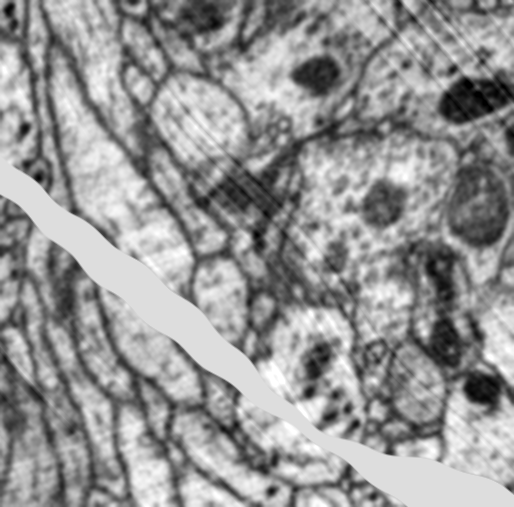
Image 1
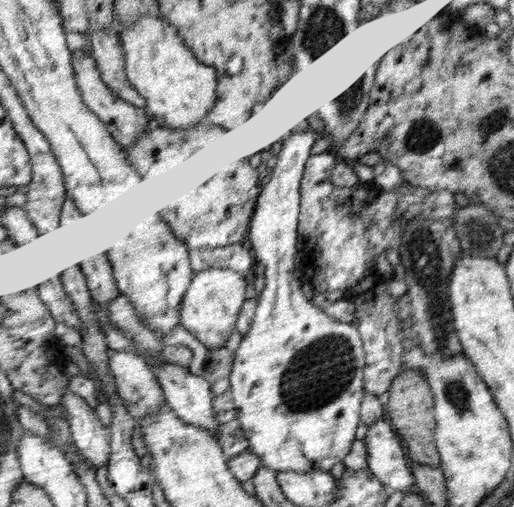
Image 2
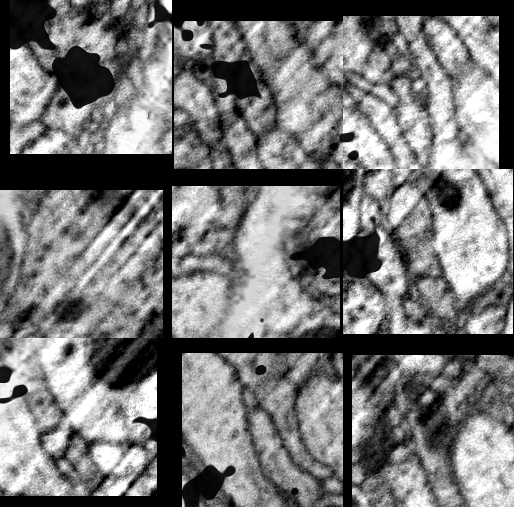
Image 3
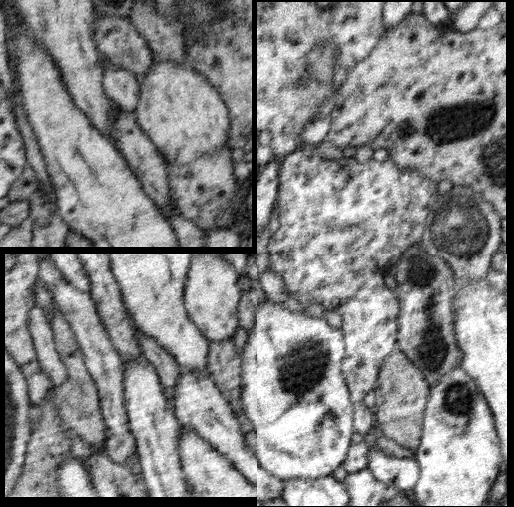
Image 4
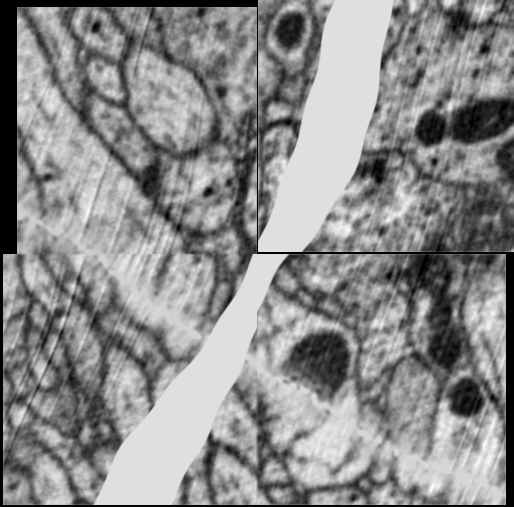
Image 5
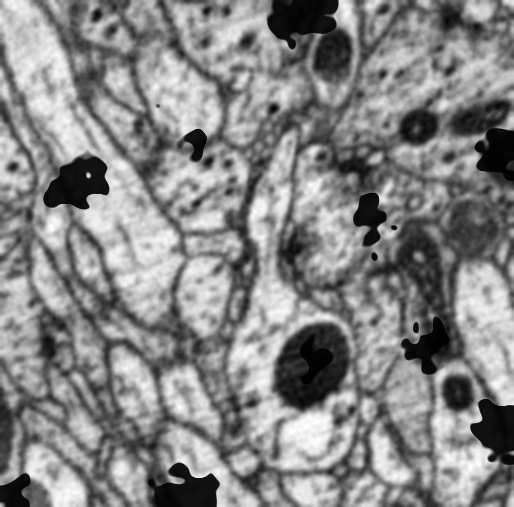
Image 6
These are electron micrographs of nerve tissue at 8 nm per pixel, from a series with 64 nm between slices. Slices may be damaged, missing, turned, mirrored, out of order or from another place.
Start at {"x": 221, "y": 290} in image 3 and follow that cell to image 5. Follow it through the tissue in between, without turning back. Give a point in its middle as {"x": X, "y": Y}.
{"x": 189, "y": 283}

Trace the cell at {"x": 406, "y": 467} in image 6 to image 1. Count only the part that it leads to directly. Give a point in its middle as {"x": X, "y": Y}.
{"x": 424, "y": 452}

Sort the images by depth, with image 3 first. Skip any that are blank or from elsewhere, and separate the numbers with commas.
3, 2, 6, 5, 4, 1

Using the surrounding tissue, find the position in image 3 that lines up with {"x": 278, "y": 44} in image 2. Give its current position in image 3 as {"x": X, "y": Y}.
{"x": 123, "y": 57}

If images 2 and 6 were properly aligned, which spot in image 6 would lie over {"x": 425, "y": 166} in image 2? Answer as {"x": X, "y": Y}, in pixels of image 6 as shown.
{"x": 420, "y": 157}

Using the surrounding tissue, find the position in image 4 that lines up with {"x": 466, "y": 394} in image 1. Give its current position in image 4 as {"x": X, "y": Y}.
{"x": 447, "y": 412}

